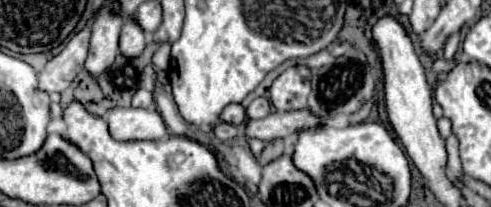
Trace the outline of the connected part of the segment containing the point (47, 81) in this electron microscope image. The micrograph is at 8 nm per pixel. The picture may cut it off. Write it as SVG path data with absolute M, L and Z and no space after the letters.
M86 25L80 33L72 35L68 45L46 63L44 71L40 73L40 89L48 93L62 93L72 83L72 79L82 71L88 55L88 43L90 25Z

